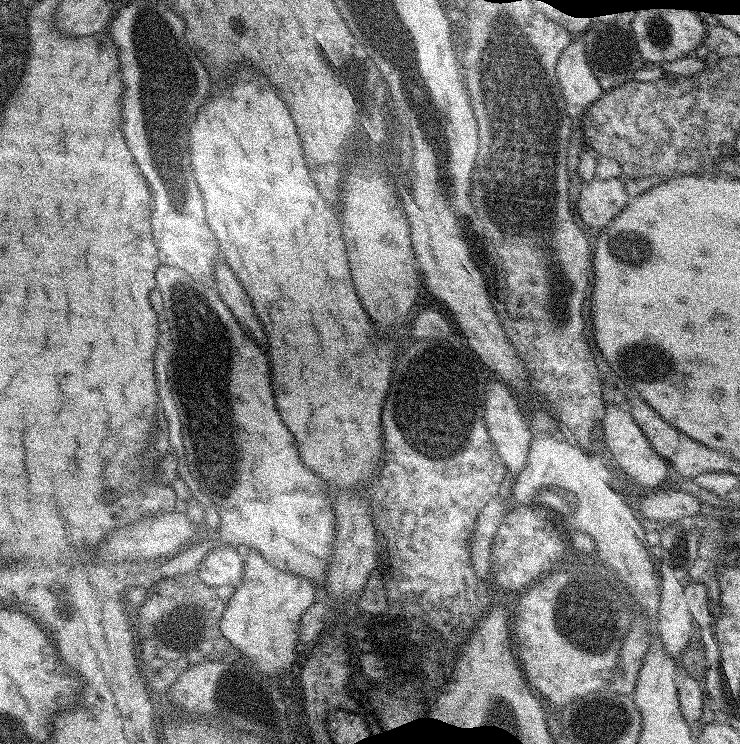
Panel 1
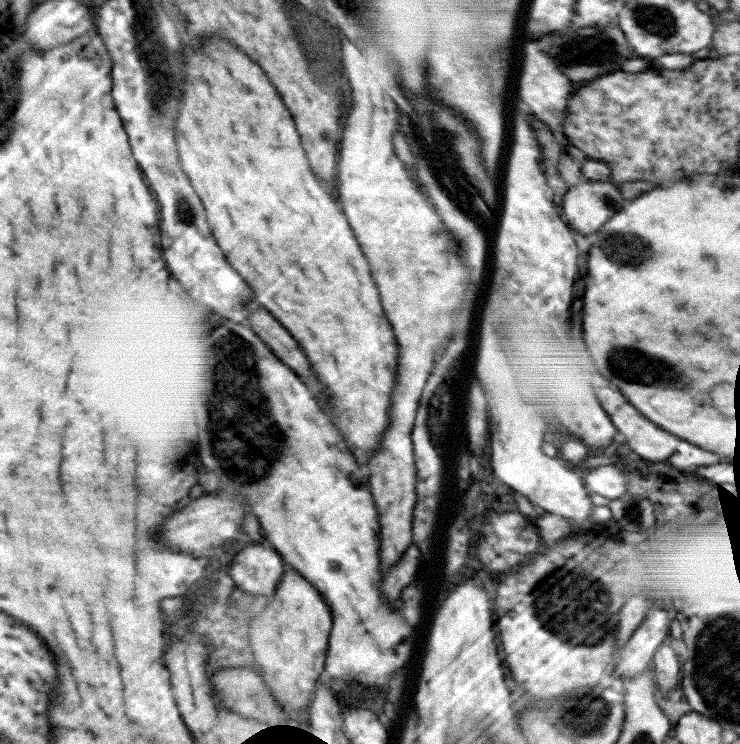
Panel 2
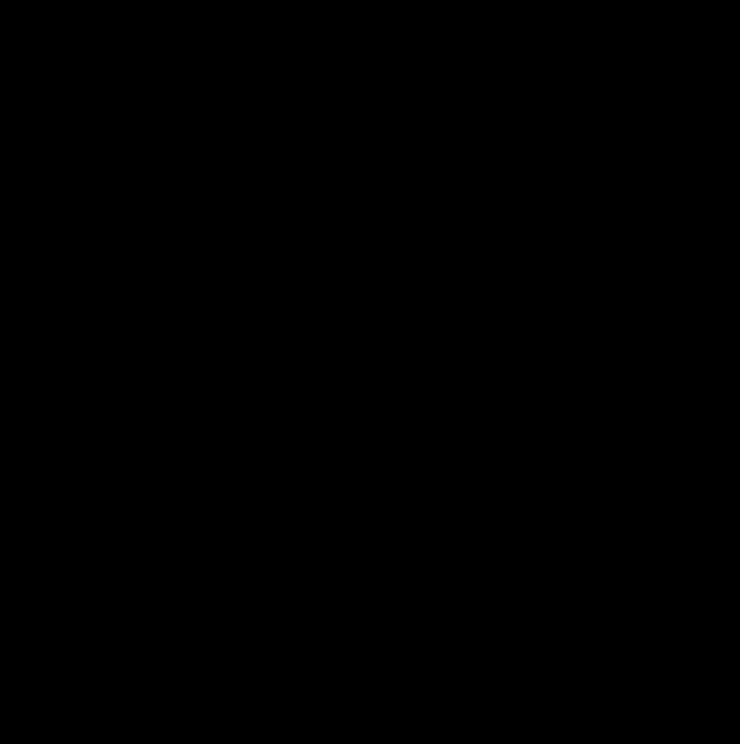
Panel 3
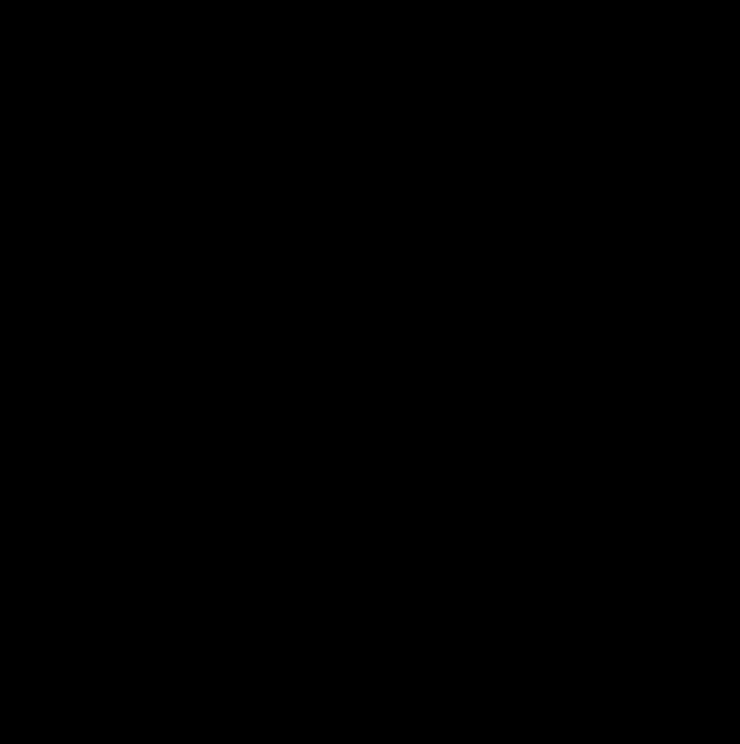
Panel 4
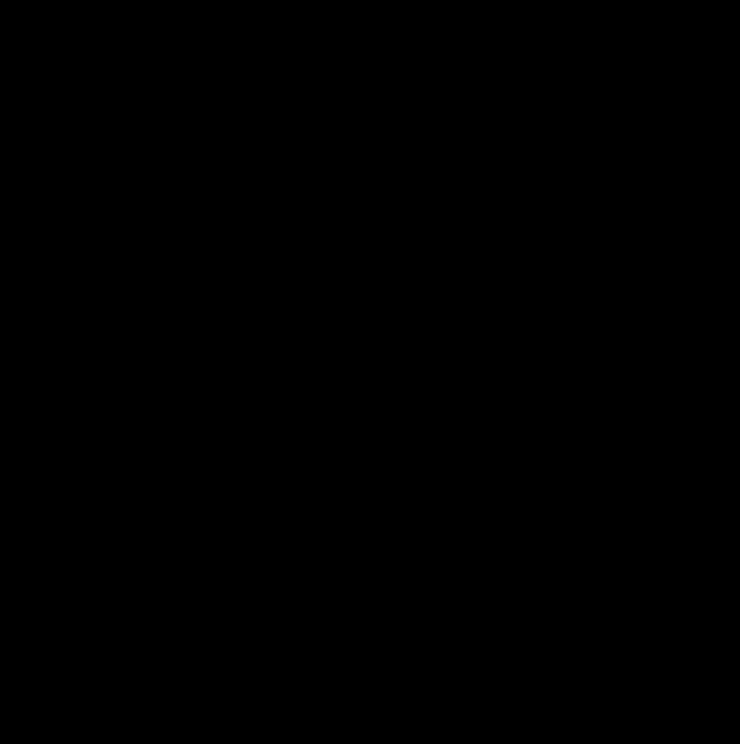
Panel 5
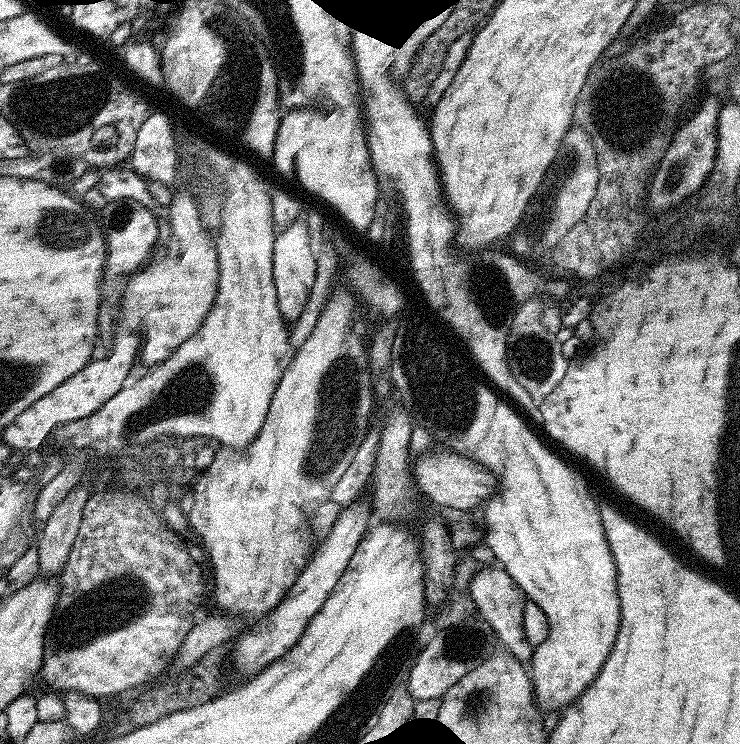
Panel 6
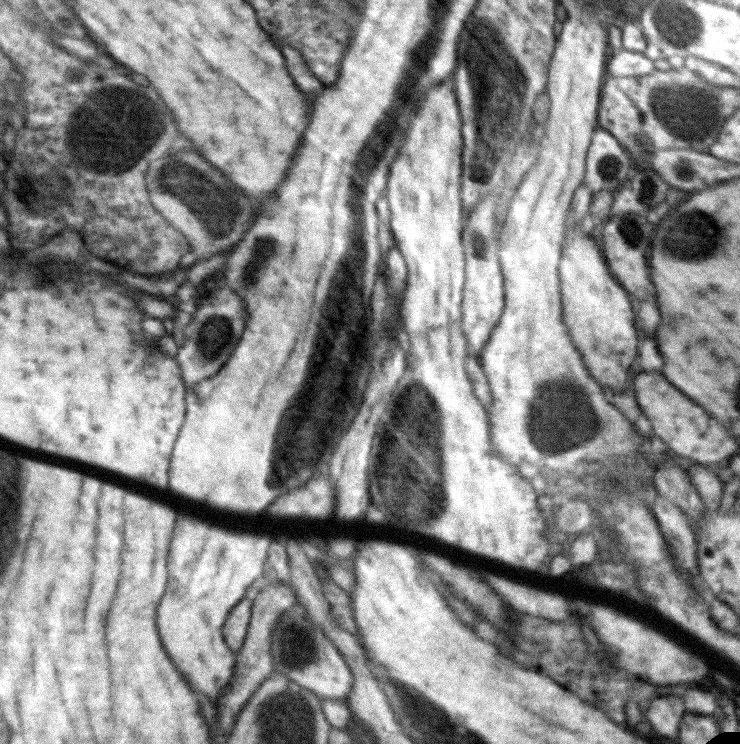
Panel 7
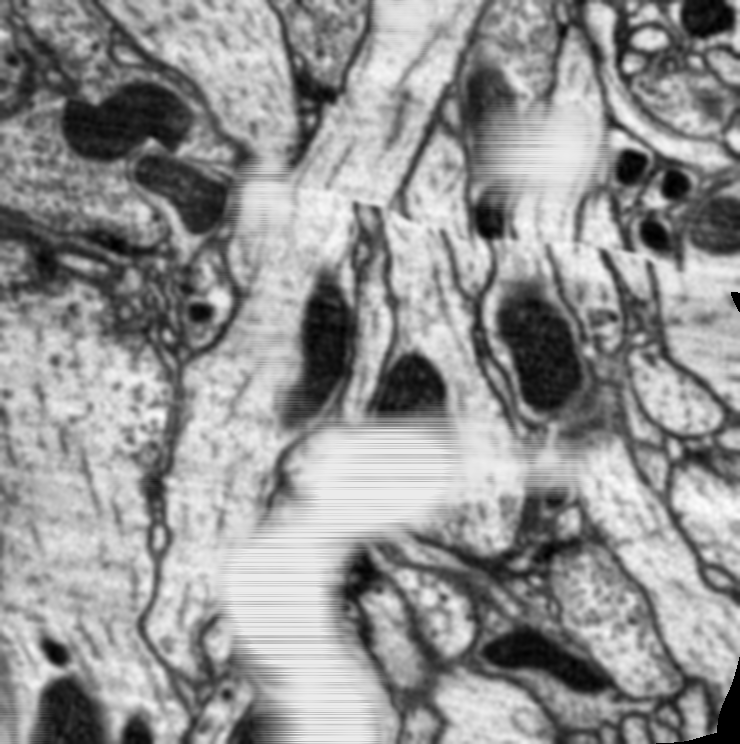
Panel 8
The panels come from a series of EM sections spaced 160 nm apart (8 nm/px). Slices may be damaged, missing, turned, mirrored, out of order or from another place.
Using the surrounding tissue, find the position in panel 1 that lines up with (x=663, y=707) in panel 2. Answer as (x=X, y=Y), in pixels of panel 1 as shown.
(x=687, y=717)

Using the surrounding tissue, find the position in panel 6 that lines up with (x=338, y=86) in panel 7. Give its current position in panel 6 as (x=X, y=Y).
(x=410, y=97)

